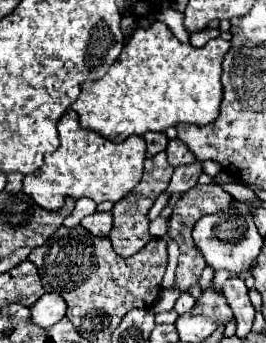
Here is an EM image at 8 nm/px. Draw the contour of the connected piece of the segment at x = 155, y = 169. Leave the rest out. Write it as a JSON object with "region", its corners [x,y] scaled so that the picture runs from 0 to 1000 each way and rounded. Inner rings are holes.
{"region":[[[594,446],[586,458],[571,464],[549,464],[541,469],[541,516],[534,528],[511,539],[511,551],[496,551],[474,574],[459,574],[429,609],[421,609],[421,627],[429,627],[429,662],[414,673],[414,703],[421,703],[421,720],[429,732],[451,743],[451,749],[489,749],[504,738],[519,738],[571,691],[556,679],[556,638],[549,638],[549,621],[556,609],[579,598],[586,574],[624,551],[639,516],[647,516],[647,499],[654,487],[632,481],[624,469],[624,446]]]}

